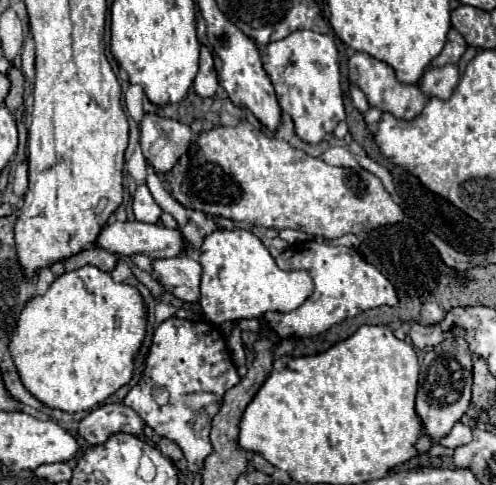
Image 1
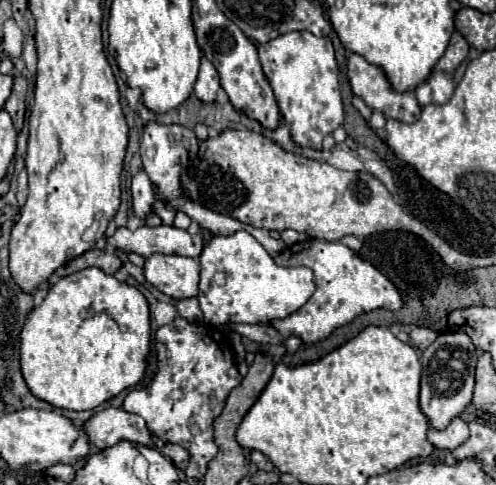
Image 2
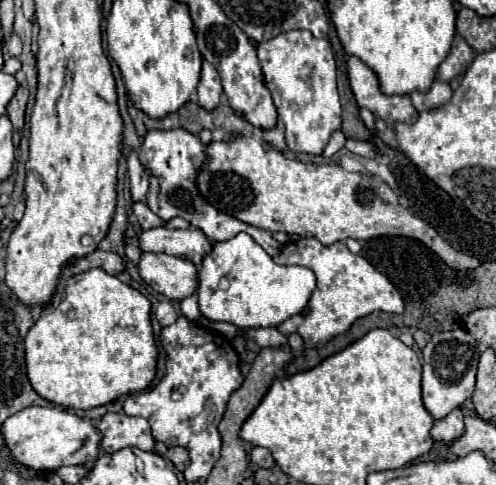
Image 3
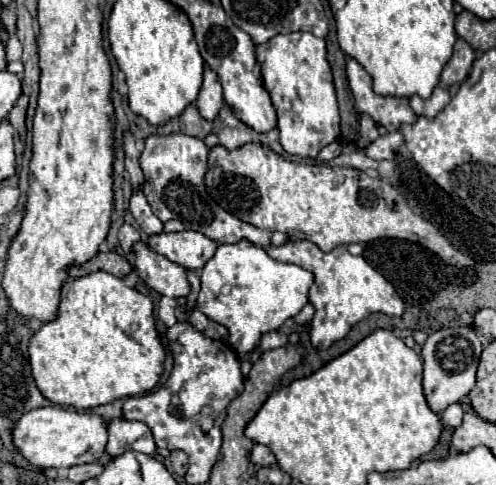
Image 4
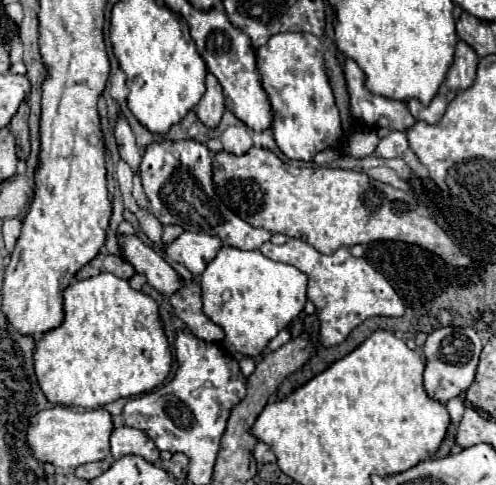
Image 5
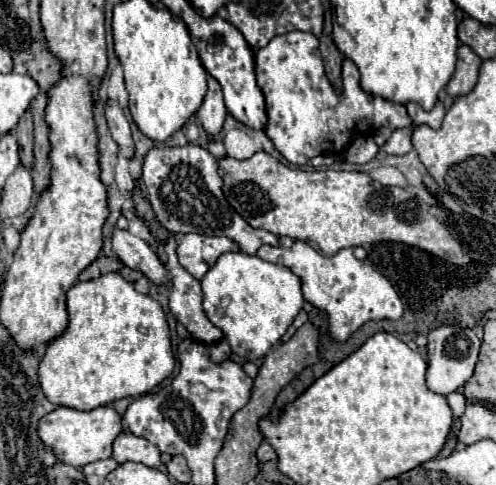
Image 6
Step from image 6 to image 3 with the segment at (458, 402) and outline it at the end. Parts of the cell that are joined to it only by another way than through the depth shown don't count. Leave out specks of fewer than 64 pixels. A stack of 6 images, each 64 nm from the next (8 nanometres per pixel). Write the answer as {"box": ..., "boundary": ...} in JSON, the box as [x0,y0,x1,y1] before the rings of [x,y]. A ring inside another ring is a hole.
{"box":[430,410,464,446],"boundary":[[[454,410],[444,420],[438,420],[430,430],[430,436],[434,440],[444,442],[448,446],[452,444],[452,440],[456,440],[456,436],[462,436],[462,434],[464,434],[464,420],[462,420],[460,410]]]}

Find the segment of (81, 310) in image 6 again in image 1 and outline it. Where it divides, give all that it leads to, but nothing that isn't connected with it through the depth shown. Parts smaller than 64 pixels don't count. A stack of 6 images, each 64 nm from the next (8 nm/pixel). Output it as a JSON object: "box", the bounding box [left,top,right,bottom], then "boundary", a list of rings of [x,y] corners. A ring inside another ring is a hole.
{"box":[8,266,146,412],"boundary":[[[84,266],[76,272],[64,272],[58,276],[42,296],[34,296],[24,304],[16,330],[10,336],[8,350],[20,374],[22,384],[42,404],[64,410],[82,412],[102,404],[120,386],[128,384],[134,372],[134,356],[138,354],[146,330],[146,308],[142,296],[134,286],[118,284],[110,274]]]}

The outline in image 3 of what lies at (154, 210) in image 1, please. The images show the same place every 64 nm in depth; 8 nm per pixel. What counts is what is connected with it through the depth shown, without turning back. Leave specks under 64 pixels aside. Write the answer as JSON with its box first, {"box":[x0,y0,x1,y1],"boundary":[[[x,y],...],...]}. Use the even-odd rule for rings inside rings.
{"box":[128,152,148,204],"boundary":[[[130,152],[130,156],[128,156],[128,174],[130,174],[132,200],[146,204],[146,196],[148,196],[148,174],[144,172],[144,168],[142,168],[136,152]]]}

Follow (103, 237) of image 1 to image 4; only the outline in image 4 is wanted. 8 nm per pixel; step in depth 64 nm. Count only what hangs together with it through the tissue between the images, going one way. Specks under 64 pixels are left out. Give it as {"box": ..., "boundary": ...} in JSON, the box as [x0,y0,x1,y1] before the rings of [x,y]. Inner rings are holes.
{"box":[146,230,218,270],"boundary":[[[184,230],[152,234],[148,236],[146,246],[158,254],[164,254],[172,262],[178,262],[190,270],[198,270],[214,256],[218,244],[196,230]]]}

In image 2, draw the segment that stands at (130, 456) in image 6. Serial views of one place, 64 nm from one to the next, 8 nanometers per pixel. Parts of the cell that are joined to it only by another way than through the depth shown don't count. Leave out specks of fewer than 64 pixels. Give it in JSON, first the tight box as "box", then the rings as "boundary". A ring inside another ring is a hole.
{"box":[82,408,150,450],"boundary":[[[104,408],[96,412],[82,426],[88,432],[90,444],[98,450],[104,450],[118,440],[130,440],[138,444],[150,444],[150,432],[142,416],[126,412],[124,408]]]}

